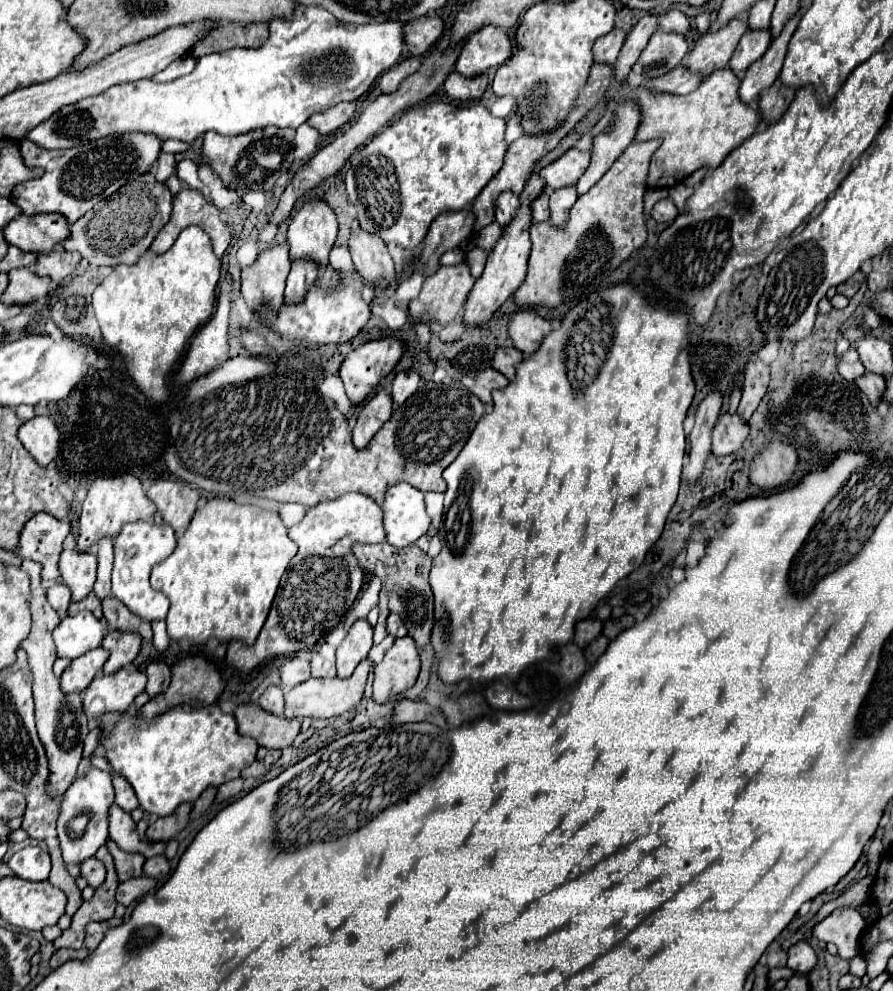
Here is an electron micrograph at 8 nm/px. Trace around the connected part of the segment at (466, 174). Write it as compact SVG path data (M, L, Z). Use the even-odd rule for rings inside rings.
M431 102L407 110L351 158L345 184L361 230L379 236L385 244L395 242L416 252L423 246L423 238L439 214L469 206L497 174L507 152L503 136L505 120L495 118L481 104L457 106ZM395 176L399 184L397 200Z

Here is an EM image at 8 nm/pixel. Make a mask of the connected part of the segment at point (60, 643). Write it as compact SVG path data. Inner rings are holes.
M87 610L79 612L77 616L65 616L53 630L57 658L79 658L91 648L101 646L105 634L105 624L101 624L101 620L97 620Z

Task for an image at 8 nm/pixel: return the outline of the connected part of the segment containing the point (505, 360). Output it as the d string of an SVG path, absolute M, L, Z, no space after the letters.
M499 348L493 356L493 368L509 380L515 380L515 366L523 360L523 352L517 348Z

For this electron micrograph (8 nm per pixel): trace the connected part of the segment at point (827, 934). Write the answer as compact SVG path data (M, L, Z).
M863 904L837 908L813 928L813 934L823 942L833 942L839 950L839 956L845 960L861 952L859 938L867 926L861 916L861 906Z

